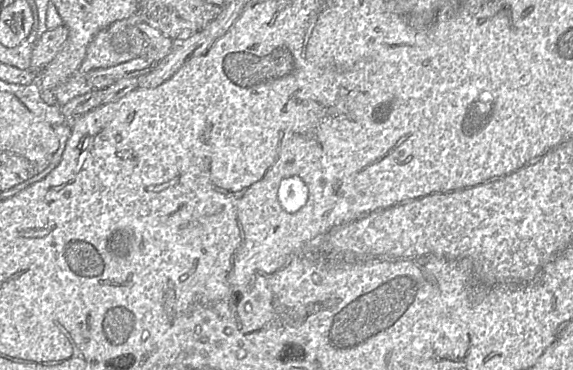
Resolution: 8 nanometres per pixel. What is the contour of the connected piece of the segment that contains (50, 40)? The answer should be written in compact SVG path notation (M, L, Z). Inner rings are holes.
M61 25L47 30L36 41L29 70L40 73L58 54L68 37L68 29Z

